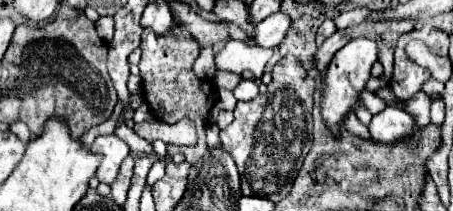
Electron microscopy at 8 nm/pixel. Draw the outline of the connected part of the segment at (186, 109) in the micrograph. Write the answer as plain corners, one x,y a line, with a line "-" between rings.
174,21
172,29
166,31
164,35
156,35
154,31
146,29
142,33
140,49
142,49
140,73
142,73
142,79
144,79
142,81
144,99
148,101
154,117
158,117
160,121
164,121
168,125
174,125
182,117
188,117
196,125
196,133
198,133
196,145
192,145
192,147
168,145
168,155
182,153
186,157
186,161
190,165
194,165
208,151
208,145
206,145
206,119
208,119
208,113
210,113
210,109
214,105
214,85
210,81
200,81
192,73
192,63
196,61
196,57
200,53
198,43
190,37
188,29
184,29
178,21

